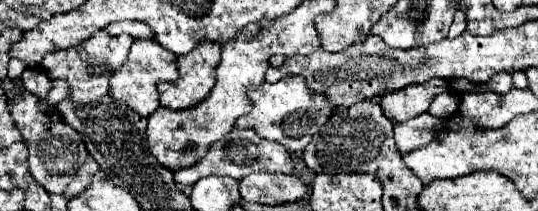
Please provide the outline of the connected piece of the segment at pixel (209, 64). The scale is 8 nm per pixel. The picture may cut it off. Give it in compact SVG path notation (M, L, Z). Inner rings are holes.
M202 41L190 53L178 57L180 77L170 83L158 83L160 105L168 109L190 109L202 103L216 83L216 65L220 61L220 45Z

